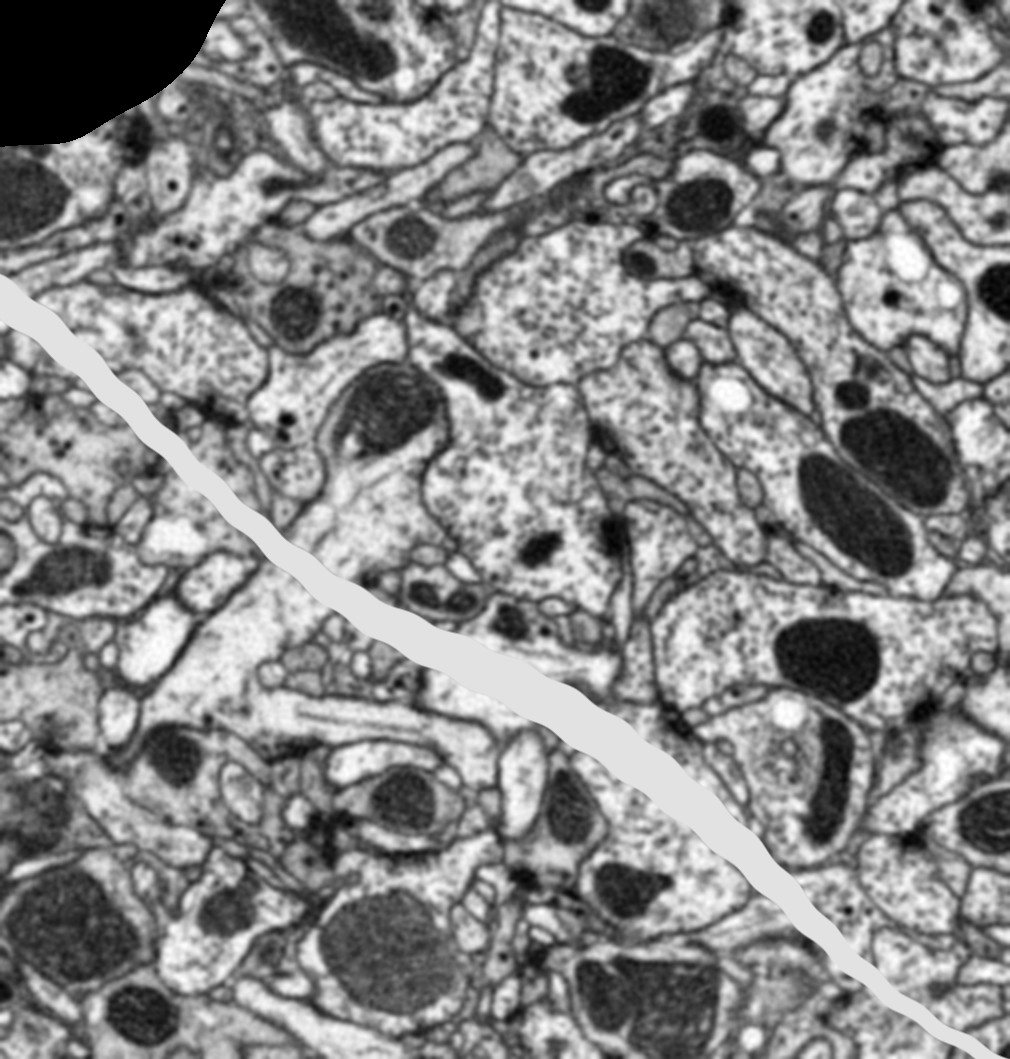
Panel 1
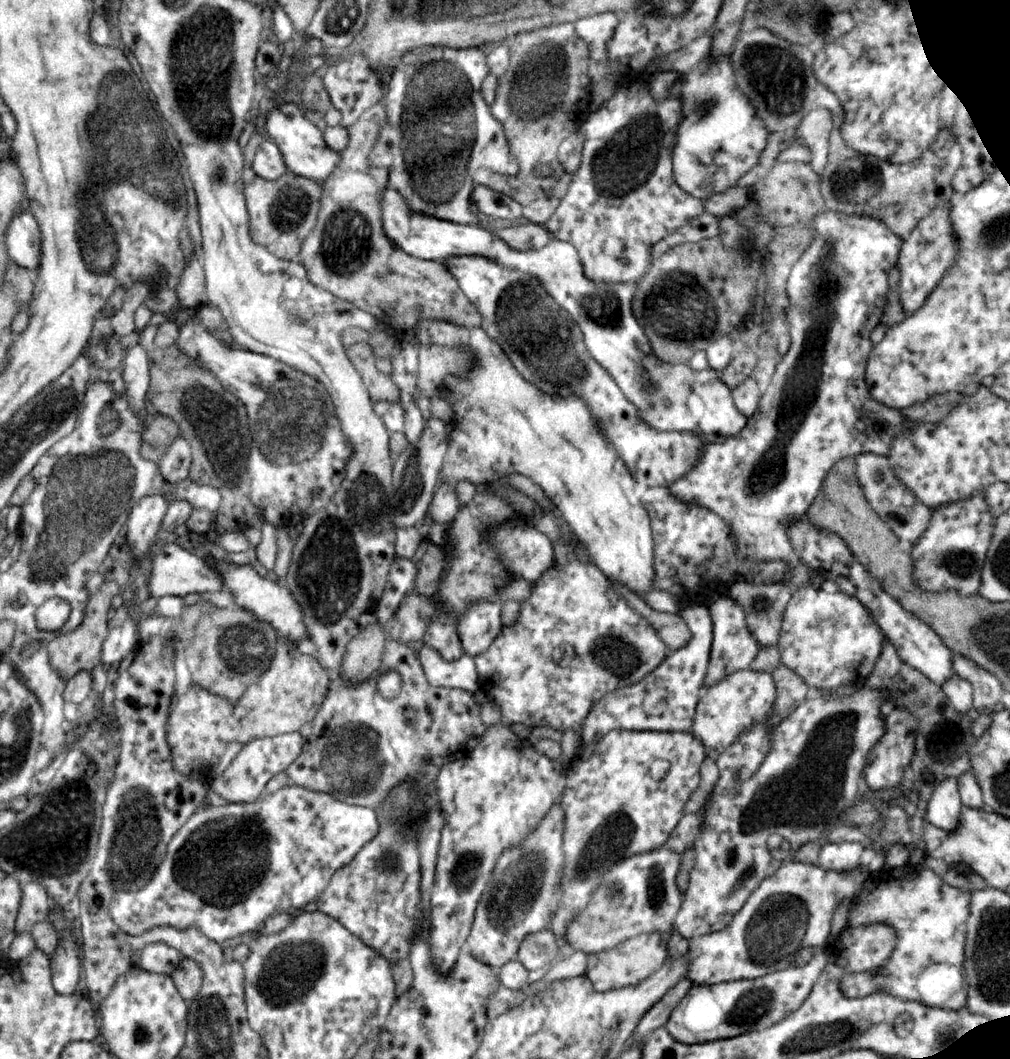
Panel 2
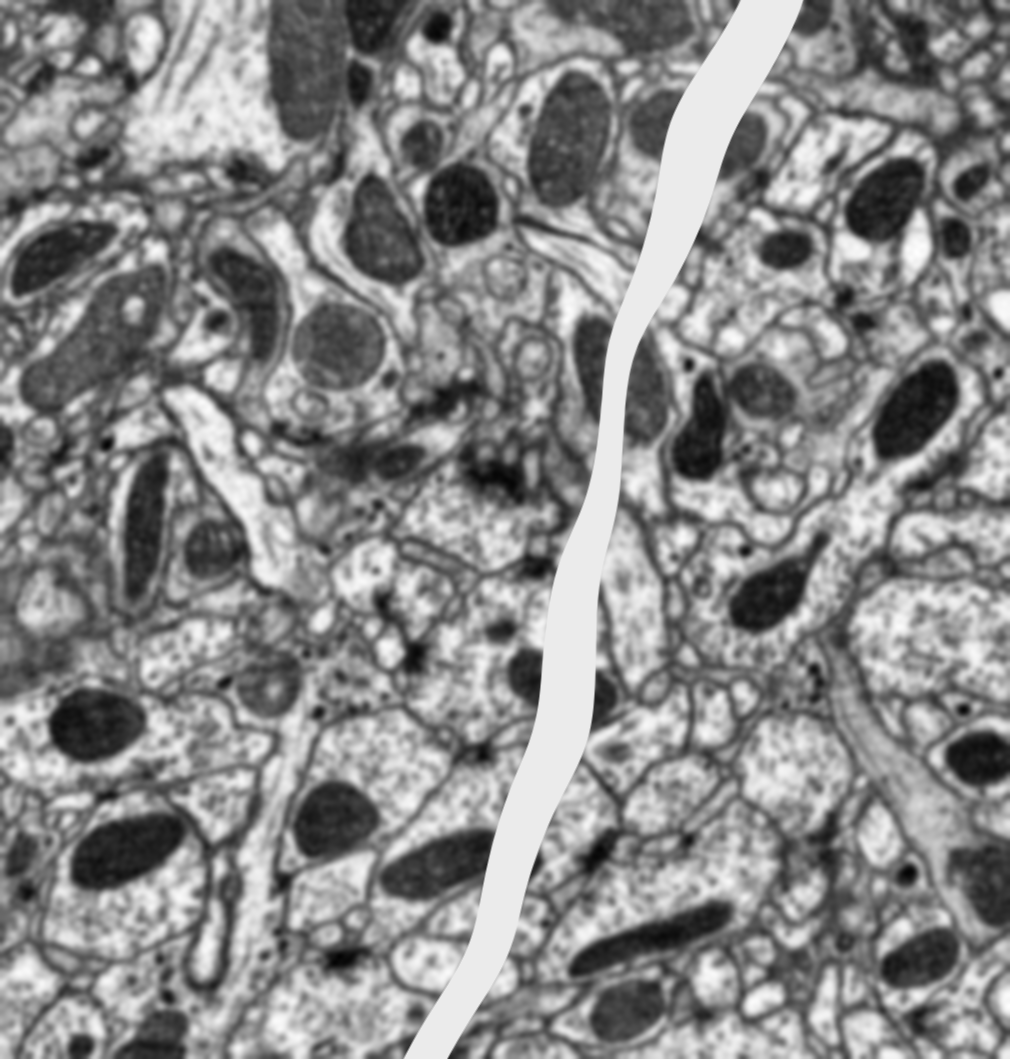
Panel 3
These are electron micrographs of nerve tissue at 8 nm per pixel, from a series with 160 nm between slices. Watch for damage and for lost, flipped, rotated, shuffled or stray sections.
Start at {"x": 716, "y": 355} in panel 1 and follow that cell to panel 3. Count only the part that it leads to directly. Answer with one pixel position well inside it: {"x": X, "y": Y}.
{"x": 713, "y": 725}

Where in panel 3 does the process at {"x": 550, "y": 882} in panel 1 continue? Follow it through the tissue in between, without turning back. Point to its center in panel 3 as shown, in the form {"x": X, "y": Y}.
{"x": 205, "y": 548}

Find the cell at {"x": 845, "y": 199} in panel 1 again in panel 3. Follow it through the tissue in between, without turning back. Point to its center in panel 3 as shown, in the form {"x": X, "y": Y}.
{"x": 712, "y": 977}

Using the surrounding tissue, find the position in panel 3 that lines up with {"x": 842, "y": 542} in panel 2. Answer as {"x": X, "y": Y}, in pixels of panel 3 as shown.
{"x": 824, "y": 673}

